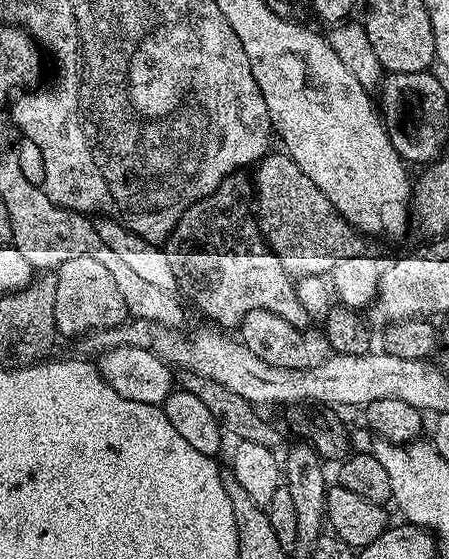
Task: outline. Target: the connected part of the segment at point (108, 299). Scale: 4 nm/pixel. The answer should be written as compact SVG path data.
M88 255L72 257L65 261L54 272L57 277L57 302L53 308L55 329L60 336L68 335L75 339L78 335L90 336L97 331L104 331L110 327L121 327L128 322L125 296L117 286L117 280L105 265Z

